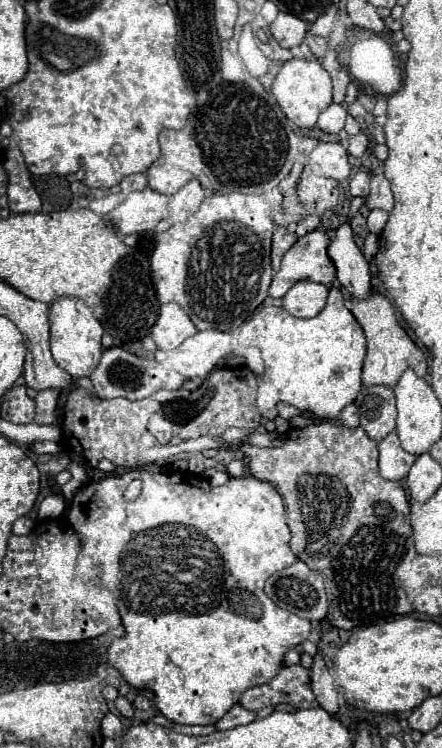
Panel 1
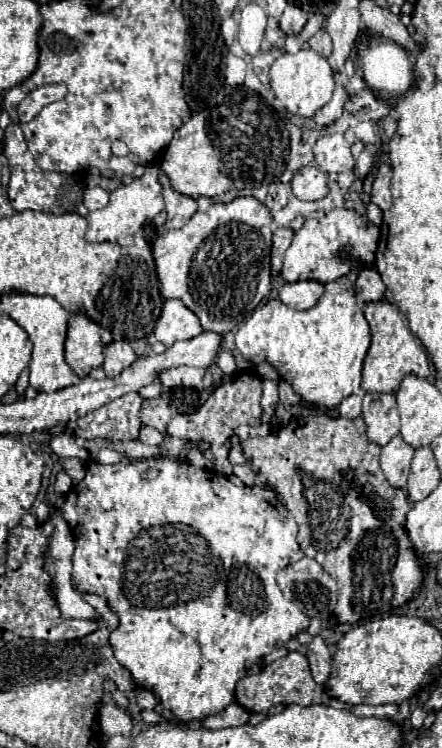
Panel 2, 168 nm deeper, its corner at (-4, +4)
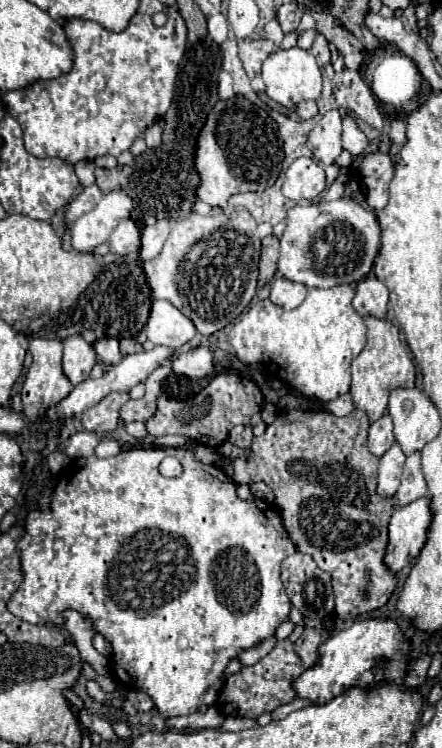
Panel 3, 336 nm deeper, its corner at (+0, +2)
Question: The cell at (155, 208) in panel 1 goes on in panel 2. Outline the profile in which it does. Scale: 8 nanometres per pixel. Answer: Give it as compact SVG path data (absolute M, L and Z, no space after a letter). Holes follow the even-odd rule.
M147 165L145 173L137 179L133 179L131 183L119 185L115 191L109 193L109 203L99 209L99 211L91 211L85 219L89 223L89 229L85 233L85 241L89 243L101 243L101 241L109 241L109 243L117 243L129 235L139 233L143 221L153 219L157 213L163 211L163 197L161 197L161 183L159 183L159 167L157 165Z

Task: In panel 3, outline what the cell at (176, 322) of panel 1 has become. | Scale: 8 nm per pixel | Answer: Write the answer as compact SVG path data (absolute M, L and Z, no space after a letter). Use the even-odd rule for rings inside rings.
M153 301L151 315L145 325L147 339L155 345L183 347L197 335L197 329L189 317L185 317L169 301Z

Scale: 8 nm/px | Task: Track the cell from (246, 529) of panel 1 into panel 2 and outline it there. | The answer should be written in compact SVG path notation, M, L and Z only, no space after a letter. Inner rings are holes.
M155 457L147 461L117 463L117 465L95 463L85 473L83 481L73 485L73 489L67 493L63 501L63 519L77 535L75 551L71 557L71 563L73 563L71 577L73 577L75 589L79 593L93 593L93 595L103 597L109 609L113 611L113 615L117 617L117 627L111 631L111 647L115 651L115 659L131 673L133 681L139 687L153 691L159 697L161 705L185 723L199 721L199 719L205 719L209 715L223 711L233 701L233 689L235 689L237 679L241 679L245 673L257 673L259 659L263 655L271 653L277 645L285 643L289 637L295 637L299 631L305 631L309 625L309 619L295 607L293 601L289 601L281 593L275 581L277 571L287 567L293 561L299 561L303 557L303 551L299 549L299 543L297 543L295 519L289 517L289 513L279 503L277 495L267 487L237 485L225 475L214 471L210 474L207 469L195 467L187 460L181 461L171 457ZM147 469L157 469L157 477L145 479Z

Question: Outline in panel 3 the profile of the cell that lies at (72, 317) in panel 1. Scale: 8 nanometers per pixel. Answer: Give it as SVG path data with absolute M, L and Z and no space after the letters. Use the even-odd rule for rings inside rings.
M79 333L71 335L63 341L63 373L69 377L73 385L85 381L89 377L93 365L97 363L97 355L91 343L87 343Z

